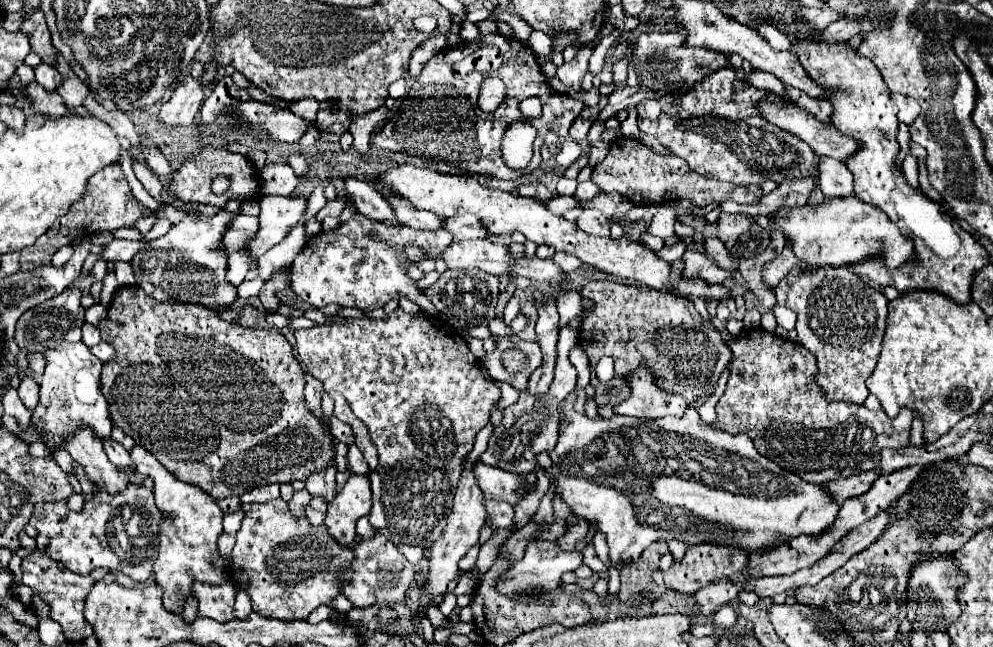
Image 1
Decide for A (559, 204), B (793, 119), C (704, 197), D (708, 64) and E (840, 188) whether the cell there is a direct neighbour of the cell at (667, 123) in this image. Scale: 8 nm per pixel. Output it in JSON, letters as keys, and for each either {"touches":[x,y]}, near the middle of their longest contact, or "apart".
{"A":"apart","B":{"touches":[783,128]},"C":{"touches":[710,177]},"D":{"touches":[693,87]},"E":{"touches":[818,166]}}

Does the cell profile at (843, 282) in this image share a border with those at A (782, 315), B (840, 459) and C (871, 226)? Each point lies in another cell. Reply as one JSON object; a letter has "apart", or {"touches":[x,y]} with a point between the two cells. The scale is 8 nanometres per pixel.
{"A":{"touches":[791,310]},"B":{"touches":[817,383]},"C":{"touches":[826,264]}}

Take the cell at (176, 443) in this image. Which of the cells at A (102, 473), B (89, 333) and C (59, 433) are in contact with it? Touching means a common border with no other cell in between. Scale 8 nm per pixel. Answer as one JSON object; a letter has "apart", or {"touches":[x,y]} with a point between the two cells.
{"A":"apart","B":{"touches":[99,332]},"C":{"touches":[104,396]}}

